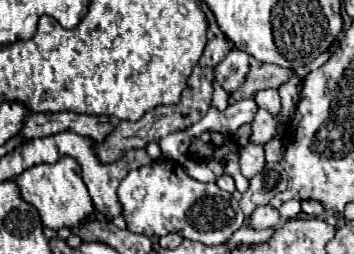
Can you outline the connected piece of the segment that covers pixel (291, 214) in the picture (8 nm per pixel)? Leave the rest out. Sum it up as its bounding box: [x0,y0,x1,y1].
[279,200,301,220]

